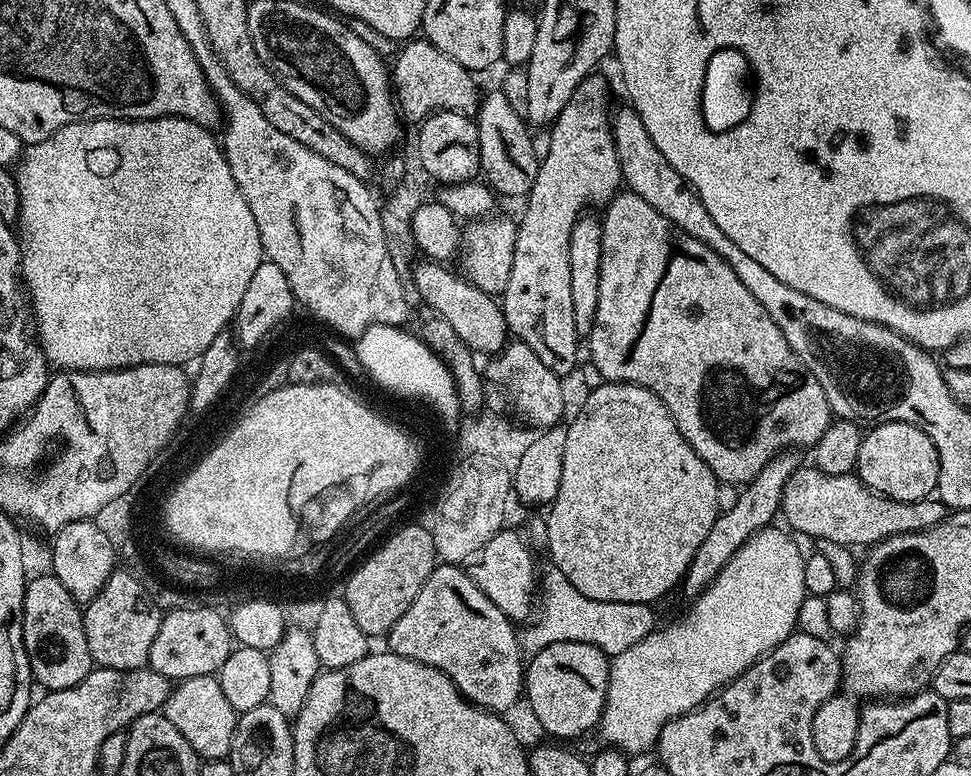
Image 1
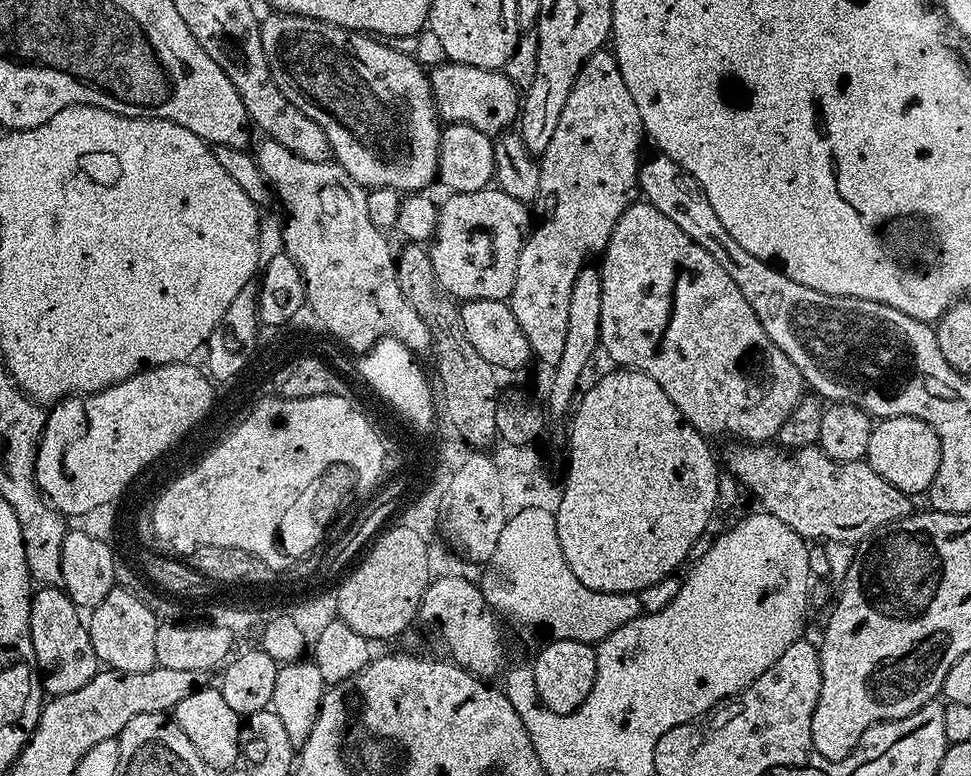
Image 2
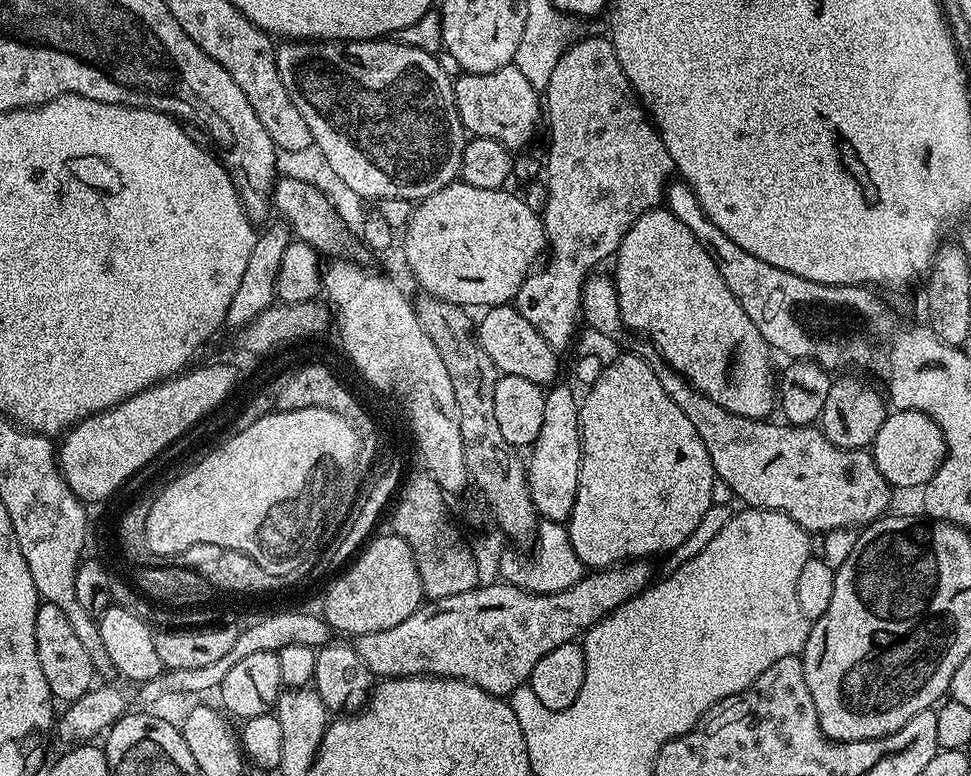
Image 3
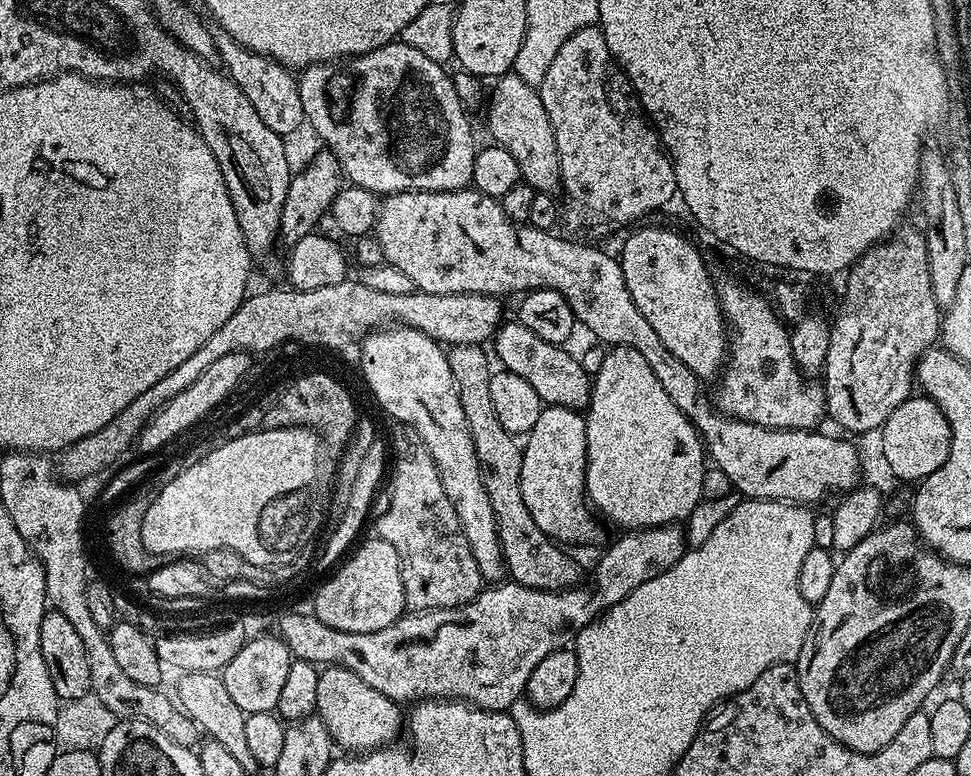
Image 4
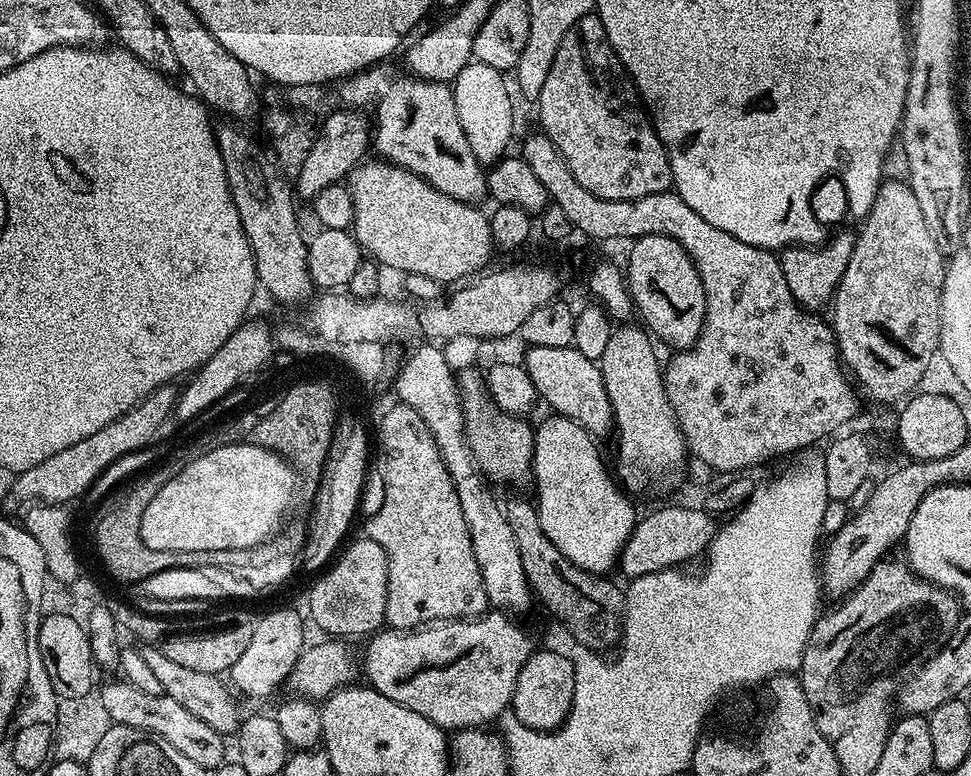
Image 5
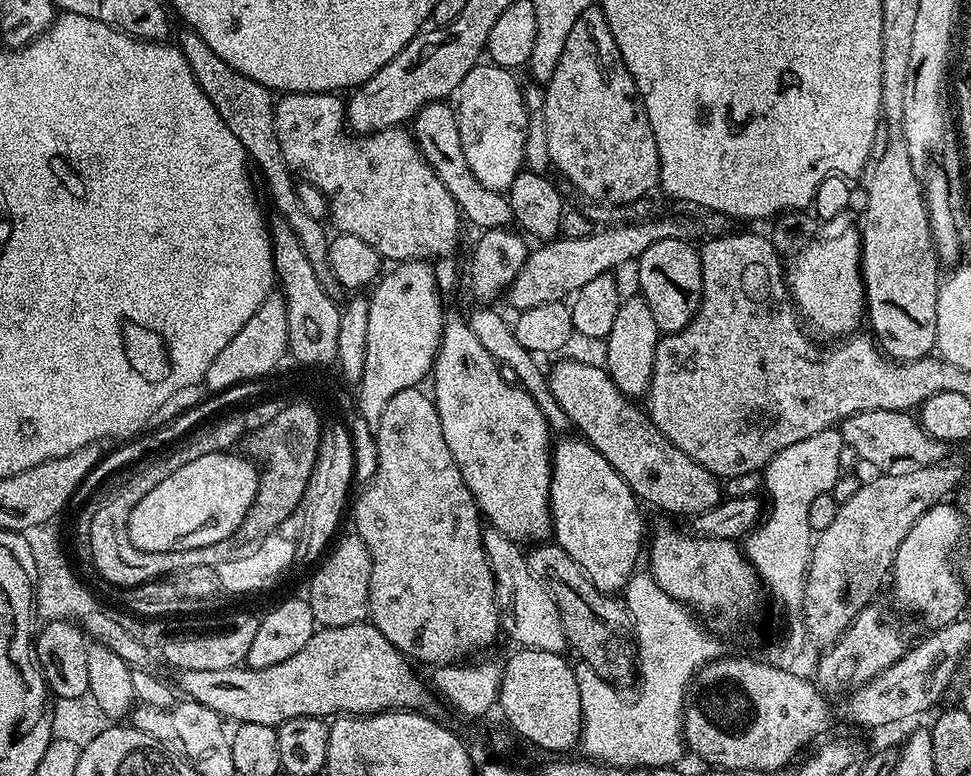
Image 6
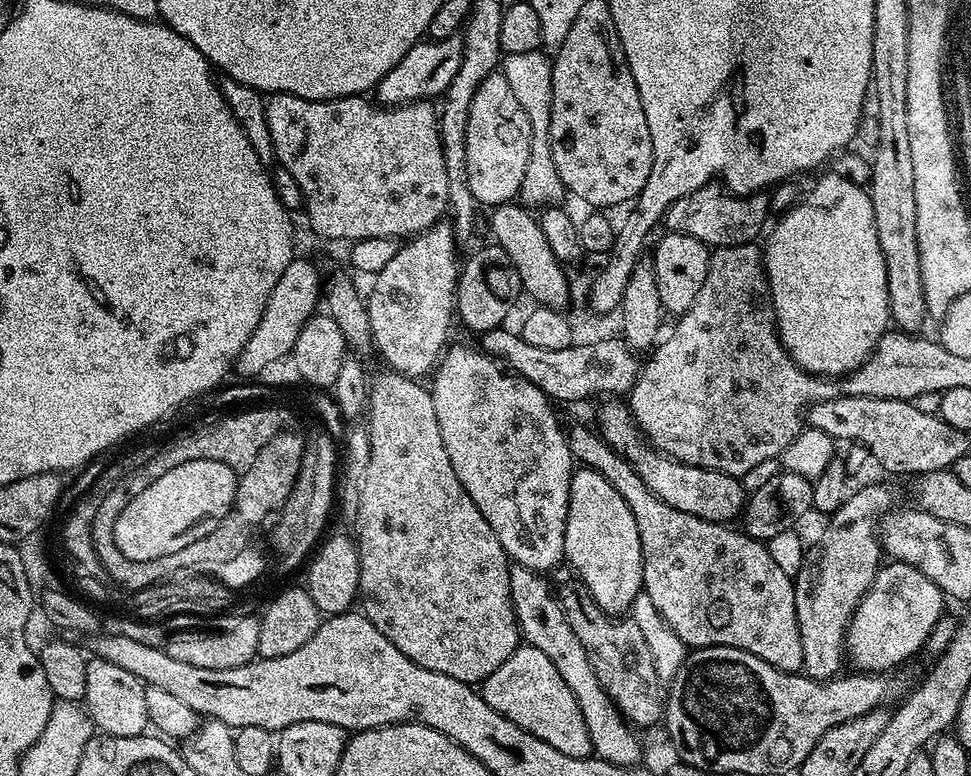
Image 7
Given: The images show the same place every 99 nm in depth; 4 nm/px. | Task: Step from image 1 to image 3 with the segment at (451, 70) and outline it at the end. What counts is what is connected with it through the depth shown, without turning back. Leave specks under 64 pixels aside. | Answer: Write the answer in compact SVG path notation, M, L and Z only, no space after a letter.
M515 63L502 66L490 74L474 74L473 72L455 77L452 85L454 98L458 106L458 118L462 118L462 126L469 137L490 138L498 142L503 148L517 150L524 148L532 140L536 132L536 123L542 120L542 96L530 82L526 82L522 70L518 70Z

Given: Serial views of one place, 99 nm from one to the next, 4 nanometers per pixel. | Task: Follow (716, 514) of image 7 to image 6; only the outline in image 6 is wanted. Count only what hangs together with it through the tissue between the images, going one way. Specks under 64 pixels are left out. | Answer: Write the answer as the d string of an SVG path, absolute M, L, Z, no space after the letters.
M560 360L547 369L548 385L554 398L558 398L558 406L562 406L569 425L577 428L580 431L577 433L614 466L636 499L647 507L649 504L672 516L695 518L718 506L722 499L722 484L716 475L671 444L652 425L647 411L624 396L607 371L597 364Z

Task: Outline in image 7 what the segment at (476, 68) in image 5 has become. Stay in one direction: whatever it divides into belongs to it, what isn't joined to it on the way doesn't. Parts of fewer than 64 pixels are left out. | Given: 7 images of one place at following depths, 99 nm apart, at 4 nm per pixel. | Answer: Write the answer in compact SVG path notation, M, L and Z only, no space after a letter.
M495 70L479 84L474 94L465 140L468 182L479 205L493 208L511 203L519 195L531 145L529 116L514 97L504 74Z

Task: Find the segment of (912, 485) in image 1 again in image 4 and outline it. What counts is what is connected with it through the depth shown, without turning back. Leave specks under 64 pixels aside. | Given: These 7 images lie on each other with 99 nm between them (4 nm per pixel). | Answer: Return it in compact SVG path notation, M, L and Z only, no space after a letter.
M913 394L909 396L890 418L886 418L884 427L879 429L880 448L884 451L884 460L888 463L888 468L900 480L913 480L919 482L924 480L950 454L952 445L952 431L950 422L946 422L946 414L932 401L929 396L923 394Z

